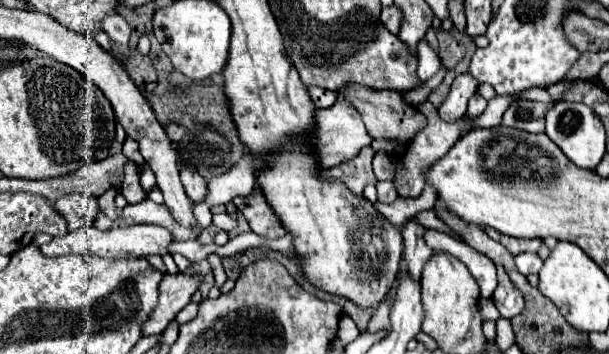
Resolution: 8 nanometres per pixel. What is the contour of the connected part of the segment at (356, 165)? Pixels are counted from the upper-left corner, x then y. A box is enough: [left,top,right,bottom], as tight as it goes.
[321,148,377,194]

